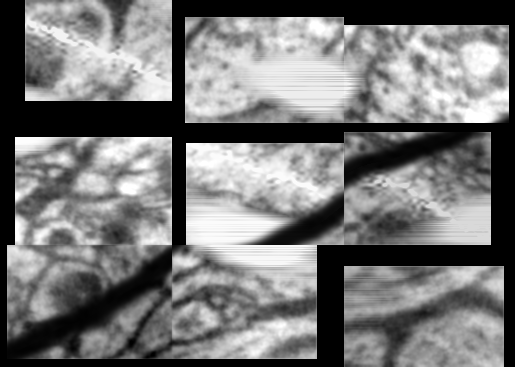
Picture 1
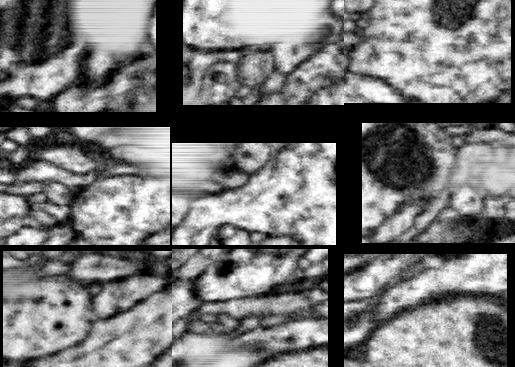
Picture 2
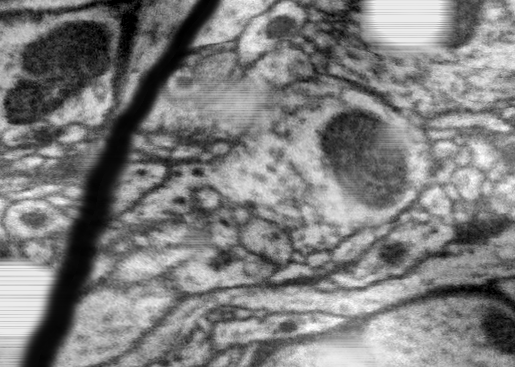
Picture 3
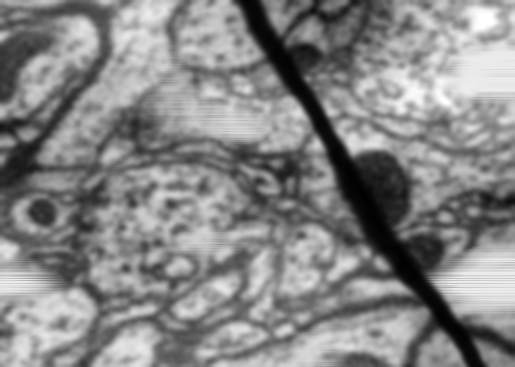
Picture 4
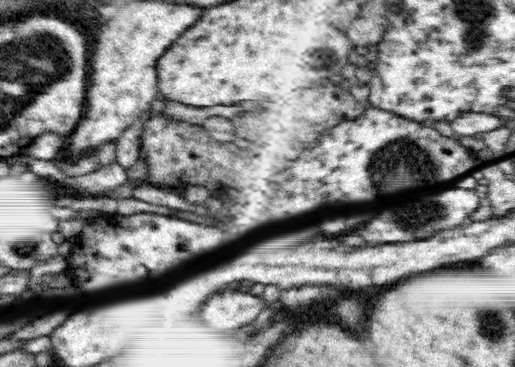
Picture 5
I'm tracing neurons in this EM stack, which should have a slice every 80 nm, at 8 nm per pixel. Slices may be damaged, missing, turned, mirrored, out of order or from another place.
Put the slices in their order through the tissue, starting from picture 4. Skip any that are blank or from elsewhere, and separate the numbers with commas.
4, 1, 5, 3, 2

